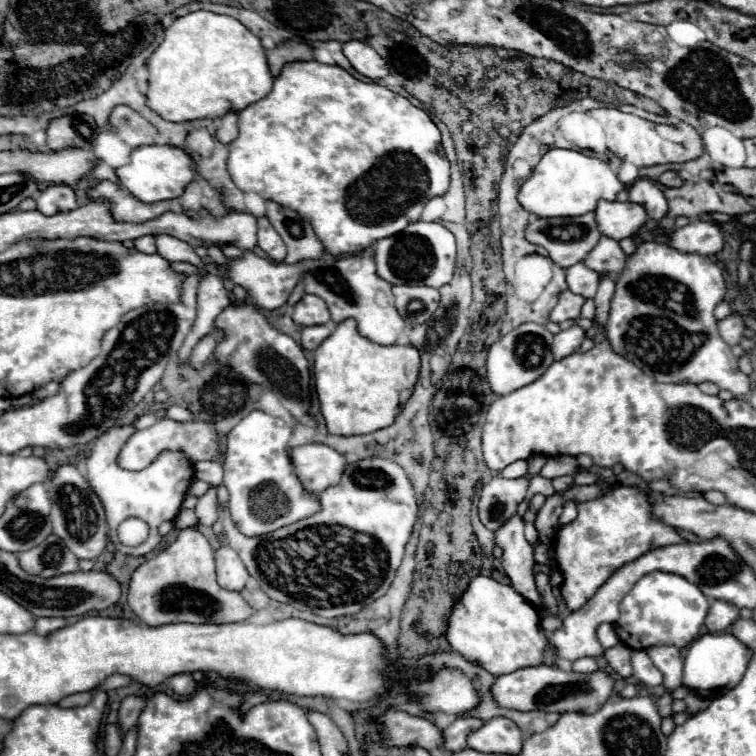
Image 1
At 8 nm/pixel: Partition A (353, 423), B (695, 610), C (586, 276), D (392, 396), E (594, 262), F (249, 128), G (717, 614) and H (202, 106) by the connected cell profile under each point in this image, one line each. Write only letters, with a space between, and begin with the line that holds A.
A D
B
C
E
F
G
H

